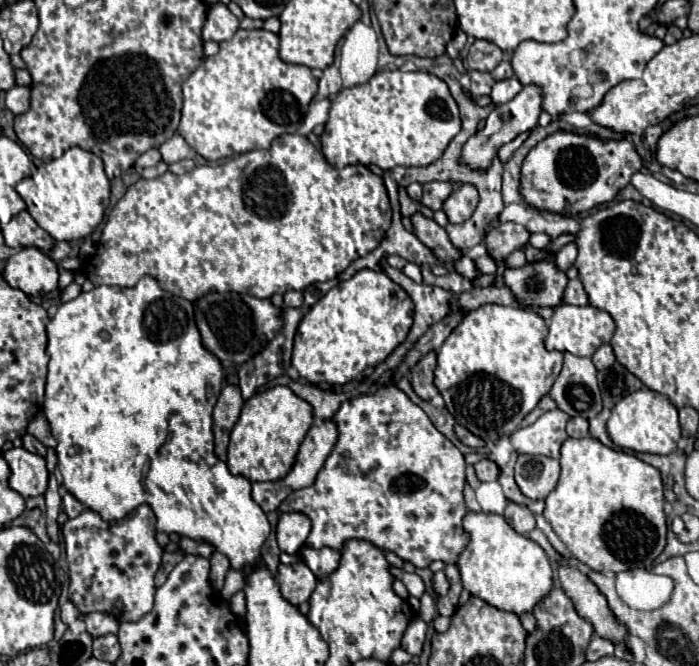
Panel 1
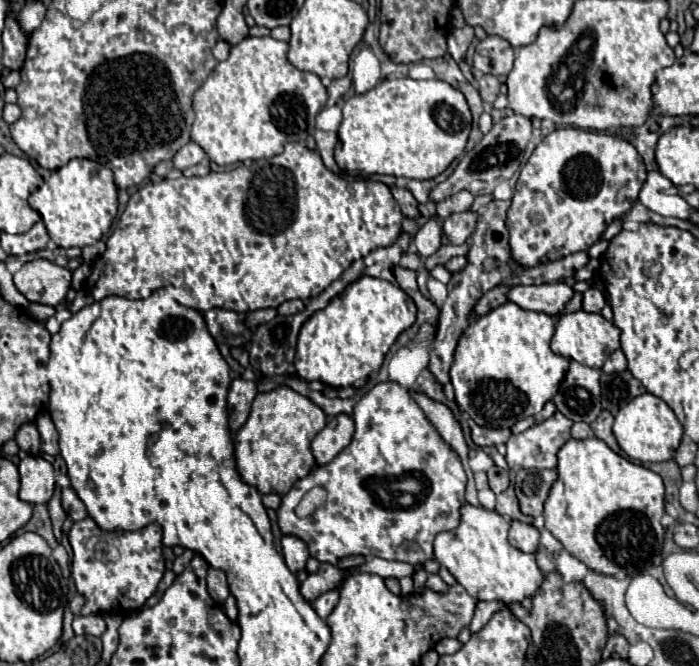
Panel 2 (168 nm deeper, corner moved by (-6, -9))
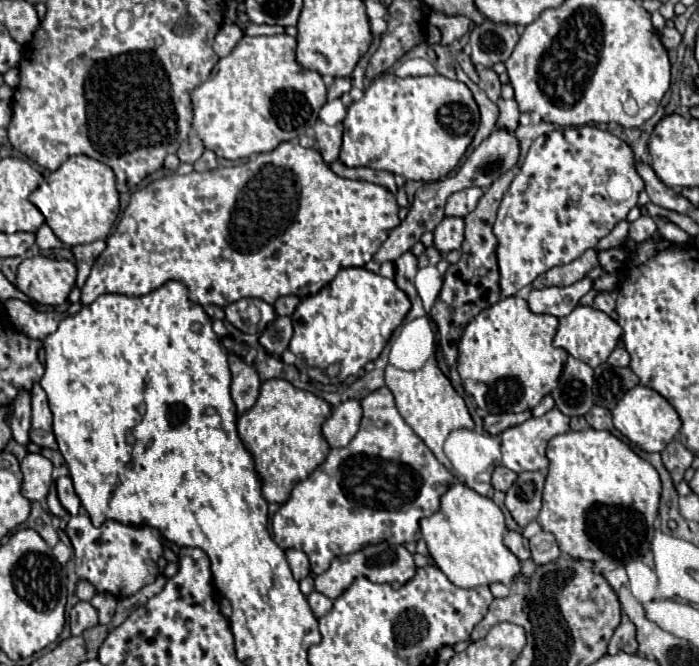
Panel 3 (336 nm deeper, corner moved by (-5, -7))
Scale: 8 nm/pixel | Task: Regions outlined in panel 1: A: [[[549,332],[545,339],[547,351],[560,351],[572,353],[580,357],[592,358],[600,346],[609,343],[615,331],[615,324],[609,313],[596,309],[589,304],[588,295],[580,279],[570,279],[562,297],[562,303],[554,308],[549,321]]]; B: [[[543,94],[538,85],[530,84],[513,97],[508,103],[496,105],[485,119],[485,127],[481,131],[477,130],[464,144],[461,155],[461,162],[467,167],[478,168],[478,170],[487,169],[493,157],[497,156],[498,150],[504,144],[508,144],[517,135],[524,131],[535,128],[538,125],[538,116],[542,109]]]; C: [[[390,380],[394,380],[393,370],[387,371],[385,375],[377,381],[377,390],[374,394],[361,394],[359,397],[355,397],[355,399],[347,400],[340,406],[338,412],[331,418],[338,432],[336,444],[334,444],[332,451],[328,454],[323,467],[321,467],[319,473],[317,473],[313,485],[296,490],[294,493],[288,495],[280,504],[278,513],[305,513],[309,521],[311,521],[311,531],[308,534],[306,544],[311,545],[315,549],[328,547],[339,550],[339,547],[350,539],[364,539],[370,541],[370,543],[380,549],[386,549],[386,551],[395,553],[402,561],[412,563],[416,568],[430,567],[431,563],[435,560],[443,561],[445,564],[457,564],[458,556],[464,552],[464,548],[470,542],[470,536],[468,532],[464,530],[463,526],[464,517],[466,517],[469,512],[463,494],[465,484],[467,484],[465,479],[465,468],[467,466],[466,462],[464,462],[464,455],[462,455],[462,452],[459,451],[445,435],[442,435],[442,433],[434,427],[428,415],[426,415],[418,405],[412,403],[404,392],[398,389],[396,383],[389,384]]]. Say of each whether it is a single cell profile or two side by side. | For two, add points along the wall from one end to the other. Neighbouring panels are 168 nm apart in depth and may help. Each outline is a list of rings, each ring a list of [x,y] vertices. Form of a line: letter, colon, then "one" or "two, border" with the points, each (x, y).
A: two, border (562, 303), (576, 304), (589, 304)
B: one
C: one

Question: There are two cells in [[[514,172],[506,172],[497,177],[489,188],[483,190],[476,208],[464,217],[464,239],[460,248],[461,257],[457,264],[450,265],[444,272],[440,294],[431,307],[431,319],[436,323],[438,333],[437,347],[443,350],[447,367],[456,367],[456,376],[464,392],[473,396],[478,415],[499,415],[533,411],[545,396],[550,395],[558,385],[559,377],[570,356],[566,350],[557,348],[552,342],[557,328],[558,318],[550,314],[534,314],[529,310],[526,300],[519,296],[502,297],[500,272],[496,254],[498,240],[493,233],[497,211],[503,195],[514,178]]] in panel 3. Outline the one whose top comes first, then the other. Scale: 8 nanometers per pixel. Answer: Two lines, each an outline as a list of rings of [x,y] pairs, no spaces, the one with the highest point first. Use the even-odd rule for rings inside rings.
[[[510,171],[497,177],[497,180],[494,180],[489,188],[483,190],[476,208],[464,217],[464,239],[460,248],[461,257],[457,264],[450,265],[444,272],[440,294],[430,312],[428,312],[428,315],[436,323],[437,347],[443,350],[447,367],[452,368],[456,365],[459,341],[461,341],[462,334],[469,322],[485,308],[494,306],[502,299],[498,256],[496,254],[498,240],[493,233],[492,226],[495,225],[498,208],[503,201],[503,195],[507,193],[511,185],[514,175],[514,172]]]
[[[519,296],[502,297],[494,306],[485,308],[466,326],[459,341],[456,376],[464,392],[473,396],[478,415],[499,415],[533,411],[545,396],[558,385],[559,377],[570,356],[552,342],[558,328],[558,318],[550,314],[534,314],[526,300]]]

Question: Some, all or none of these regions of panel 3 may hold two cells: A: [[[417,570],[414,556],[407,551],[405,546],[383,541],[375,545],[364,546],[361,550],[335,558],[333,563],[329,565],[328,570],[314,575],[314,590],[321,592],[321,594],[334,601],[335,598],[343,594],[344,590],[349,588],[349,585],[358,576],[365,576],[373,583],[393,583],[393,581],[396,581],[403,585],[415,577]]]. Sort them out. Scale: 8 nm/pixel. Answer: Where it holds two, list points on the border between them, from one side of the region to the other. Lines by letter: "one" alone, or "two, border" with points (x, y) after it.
A: one

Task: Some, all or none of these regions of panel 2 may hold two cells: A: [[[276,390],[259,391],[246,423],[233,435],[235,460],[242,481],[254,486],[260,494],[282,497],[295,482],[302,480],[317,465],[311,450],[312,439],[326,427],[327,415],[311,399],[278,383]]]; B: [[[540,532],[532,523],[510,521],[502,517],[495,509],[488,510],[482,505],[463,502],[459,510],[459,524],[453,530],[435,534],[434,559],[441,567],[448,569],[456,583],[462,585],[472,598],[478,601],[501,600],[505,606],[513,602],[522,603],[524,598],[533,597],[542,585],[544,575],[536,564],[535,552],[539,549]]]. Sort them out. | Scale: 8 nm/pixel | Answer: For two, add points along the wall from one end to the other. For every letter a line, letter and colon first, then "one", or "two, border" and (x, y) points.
A: one
B: two, border (510, 521), (507, 539), (522, 551), (534, 554)

